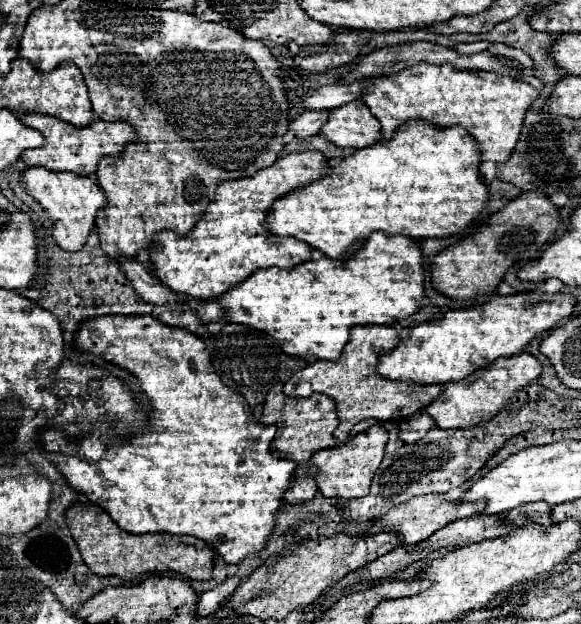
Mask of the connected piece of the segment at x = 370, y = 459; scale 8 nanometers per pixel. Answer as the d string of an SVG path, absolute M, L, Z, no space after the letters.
M372 426L362 434L356 434L354 438L350 438L346 444L336 446L336 448L326 448L320 450L312 456L312 466L318 468L316 472L316 484L320 488L320 492L328 498L336 496L336 498L360 498L368 494L370 482L374 472L378 470L382 456L385 453L386 442L389 436L384 426Z

